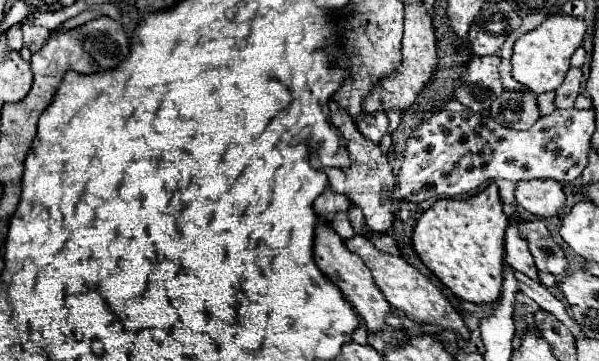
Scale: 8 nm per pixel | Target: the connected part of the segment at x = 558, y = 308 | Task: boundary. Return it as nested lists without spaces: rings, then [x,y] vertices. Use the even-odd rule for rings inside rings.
[[[515,271],[515,277],[517,277],[517,281],[519,281],[519,291],[521,291],[521,293],[525,293],[529,299],[533,299],[541,309],[553,313],[559,321],[563,321],[563,323],[567,325],[567,329],[569,329],[575,337],[579,337],[579,335],[583,337],[583,333],[581,333],[581,329],[575,325],[575,321],[569,319],[563,303],[561,303],[553,293],[549,293],[547,287],[543,287],[541,283],[531,281],[529,277],[525,277],[525,275],[519,273],[519,271]]]

